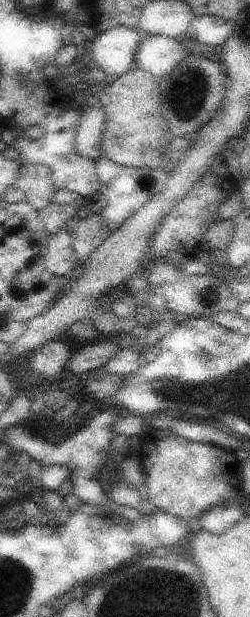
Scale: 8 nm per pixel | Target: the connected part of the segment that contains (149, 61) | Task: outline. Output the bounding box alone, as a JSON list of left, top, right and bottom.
[136,29,187,78]

